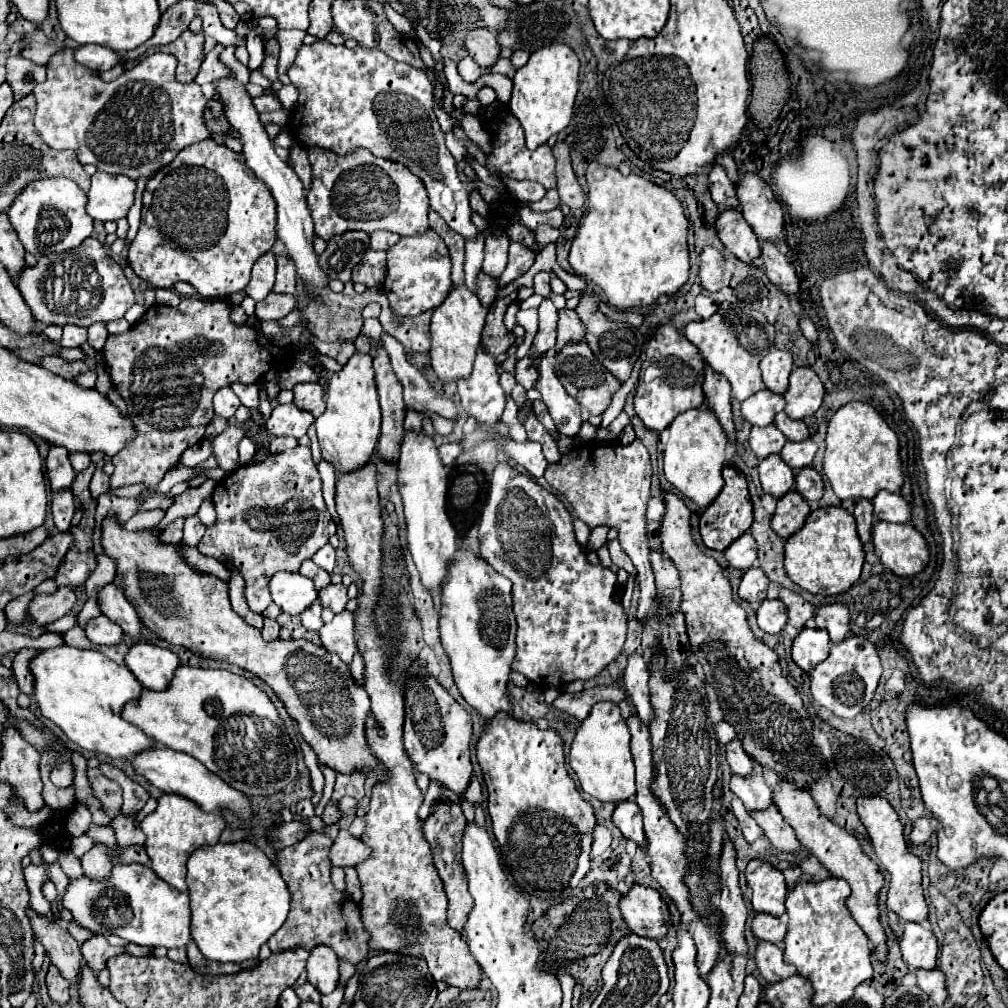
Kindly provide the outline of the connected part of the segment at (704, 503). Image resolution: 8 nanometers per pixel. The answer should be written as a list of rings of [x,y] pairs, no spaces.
[[[708,407],[688,409],[680,413],[668,427],[670,437],[664,449],[664,477],[672,483],[682,495],[692,499],[700,509],[708,507],[720,493],[722,481],[722,467],[724,467],[724,447],[728,443],[726,431],[716,419],[714,411]]]

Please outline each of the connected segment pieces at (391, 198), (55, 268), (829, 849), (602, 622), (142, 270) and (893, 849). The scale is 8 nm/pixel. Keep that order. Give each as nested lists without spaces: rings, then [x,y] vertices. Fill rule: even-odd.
[[[308,147],[312,183],[306,193],[314,231],[324,241],[334,235],[358,229],[364,233],[392,231],[400,237],[422,235],[428,231],[428,195],[422,181],[406,165],[380,159],[368,149],[354,149],[346,155],[322,147]]]
[[[88,237],[80,247],[68,253],[54,253],[52,257],[40,257],[36,267],[24,269],[18,285],[26,305],[30,307],[36,321],[48,325],[82,325],[90,327],[96,321],[116,321],[134,305],[134,293],[120,265],[108,255],[108,251],[96,239]],[[46,275],[58,275],[62,281],[60,295],[54,293],[52,281]]]
[[[780,779],[772,791],[772,801],[778,807],[778,811],[782,813],[782,817],[786,819],[786,823],[792,825],[792,829],[794,829],[798,841],[802,843],[804,851],[814,855],[830,871],[832,877],[848,881],[852,893],[846,899],[846,907],[850,909],[852,917],[862,927],[862,931],[868,935],[868,939],[876,945],[878,959],[884,961],[884,957],[886,957],[886,935],[884,935],[884,929],[878,921],[878,905],[876,905],[876,895],[884,885],[884,877],[878,871],[878,865],[862,853],[858,839],[854,835],[850,835],[846,829],[832,823],[818,809],[818,805],[810,797],[810,793],[800,789],[794,781]]]
[[[502,461],[496,465],[496,469],[492,471],[492,479],[490,479],[490,493],[488,493],[488,501],[484,505],[484,511],[482,511],[482,517],[480,517],[480,557],[500,575],[504,575],[506,579],[512,581],[512,609],[514,609],[514,615],[516,615],[516,623],[518,623],[518,633],[516,633],[516,657],[514,657],[514,663],[512,663],[512,669],[514,671],[520,671],[528,681],[534,681],[538,685],[544,685],[546,689],[548,687],[554,687],[554,689],[560,689],[576,679],[580,681],[588,681],[592,677],[596,677],[602,669],[606,669],[606,665],[610,661],[614,661],[624,645],[624,639],[626,639],[626,615],[622,611],[622,603],[620,599],[616,597],[616,573],[612,573],[610,569],[602,567],[602,565],[590,565],[586,561],[586,553],[584,549],[580,547],[580,543],[576,541],[574,537],[574,527],[572,527],[572,517],[566,509],[566,505],[554,495],[550,493],[546,487],[538,485],[532,477],[528,475],[522,475],[520,471],[516,471],[510,463]]]
[[[204,139],[182,149],[170,165],[148,181],[140,229],[136,239],[128,245],[128,265],[140,279],[156,289],[174,289],[178,281],[186,281],[196,287],[204,299],[222,299],[248,285],[252,265],[260,255],[270,251],[276,241],[274,227],[276,203],[268,189],[252,177],[252,171],[244,165],[244,157],[214,139]]]
[[[860,797],[856,799],[856,811],[872,841],[872,847],[880,861],[880,869],[886,871],[890,877],[886,907],[904,921],[924,921],[928,917],[928,905],[922,891],[922,861],[910,853],[908,843],[902,837],[904,827],[898,819],[898,813],[884,797]]]

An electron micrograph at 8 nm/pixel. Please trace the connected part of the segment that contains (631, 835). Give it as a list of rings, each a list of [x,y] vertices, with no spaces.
[[[620,801],[616,803],[616,809],[612,813],[614,825],[622,831],[626,839],[636,841],[638,845],[644,843],[644,831],[642,831],[642,815],[634,801]]]

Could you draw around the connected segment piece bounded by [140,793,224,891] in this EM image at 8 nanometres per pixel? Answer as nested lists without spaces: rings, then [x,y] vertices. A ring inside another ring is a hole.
[[[164,793],[162,797],[158,797],[156,811],[144,817],[140,829],[146,835],[146,853],[150,857],[150,867],[156,871],[156,875],[170,887],[178,891],[188,891],[186,859],[194,851],[194,847],[218,843],[218,837],[224,829],[224,817],[222,813],[204,813],[188,799]]]

